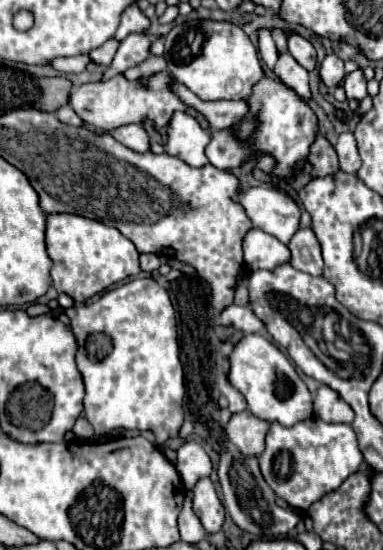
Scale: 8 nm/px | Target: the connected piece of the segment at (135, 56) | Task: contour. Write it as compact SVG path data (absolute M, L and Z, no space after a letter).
M132 33L132 35L128 35L124 41L120 41L120 47L118 47L118 51L116 51L116 55L114 55L114 61L112 61L112 65L104 71L102 81L108 81L110 77L126 71L128 67L140 65L140 63L150 55L148 49L150 49L150 43L152 43L154 39L156 39L154 35L138 35L138 33Z

